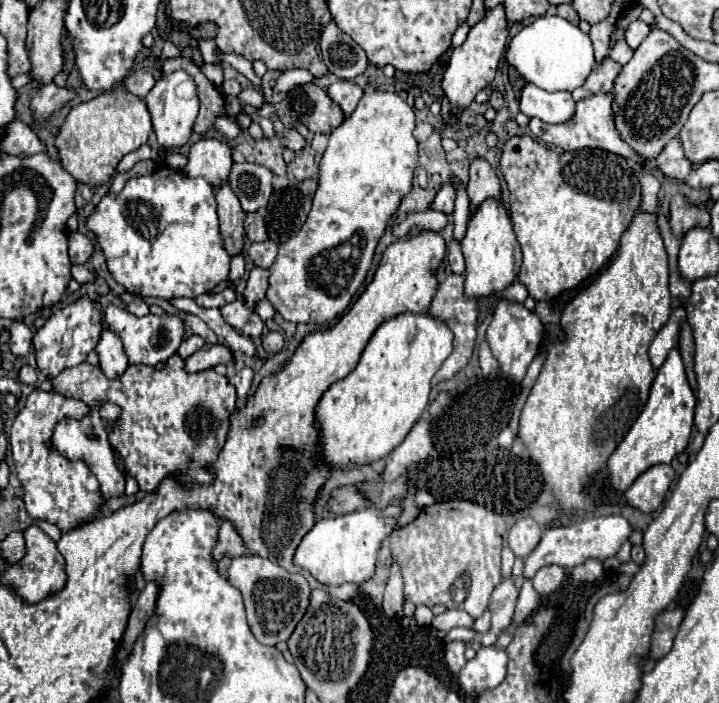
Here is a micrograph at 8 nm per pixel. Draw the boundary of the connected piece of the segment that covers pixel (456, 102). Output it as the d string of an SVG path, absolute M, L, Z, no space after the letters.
M497 4L495 8L489 8L485 12L479 24L471 26L467 40L453 50L449 66L441 82L445 96L451 100L451 114L457 114L457 108L467 108L473 102L475 94L483 90L487 84L491 84L491 80L495 78L497 66L499 66L499 58L505 52L507 38L509 38L509 26L507 26L505 8L503 4Z

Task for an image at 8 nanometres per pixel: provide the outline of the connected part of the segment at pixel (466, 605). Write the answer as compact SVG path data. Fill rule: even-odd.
M469 500L436 501L433 506L425 506L419 516L403 528L397 528L389 542L393 560L399 564L405 580L405 600L411 600L415 606L443 604L445 608L461 608L479 618L487 604L491 590L501 582L501 546L507 536L507 526L499 514L487 510Z

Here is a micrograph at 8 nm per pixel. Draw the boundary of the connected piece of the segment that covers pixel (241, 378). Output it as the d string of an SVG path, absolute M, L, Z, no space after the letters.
M241 368L237 370L237 374L231 378L231 384L237 388L237 396L239 396L239 406L245 404L247 400L247 392L251 388L251 382L253 382L253 370L251 368Z

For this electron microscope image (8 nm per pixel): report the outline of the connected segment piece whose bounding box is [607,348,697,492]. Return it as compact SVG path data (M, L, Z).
M673 348L663 362L663 366L657 370L657 376L649 390L649 400L623 438L623 442L617 446L617 450L611 454L607 466L609 466L609 484L615 490L627 490L633 480L643 474L647 468L655 464L669 464L673 456L681 454L687 448L691 430L693 430L693 410L695 410L695 394L689 386L685 366L679 354L679 348Z

